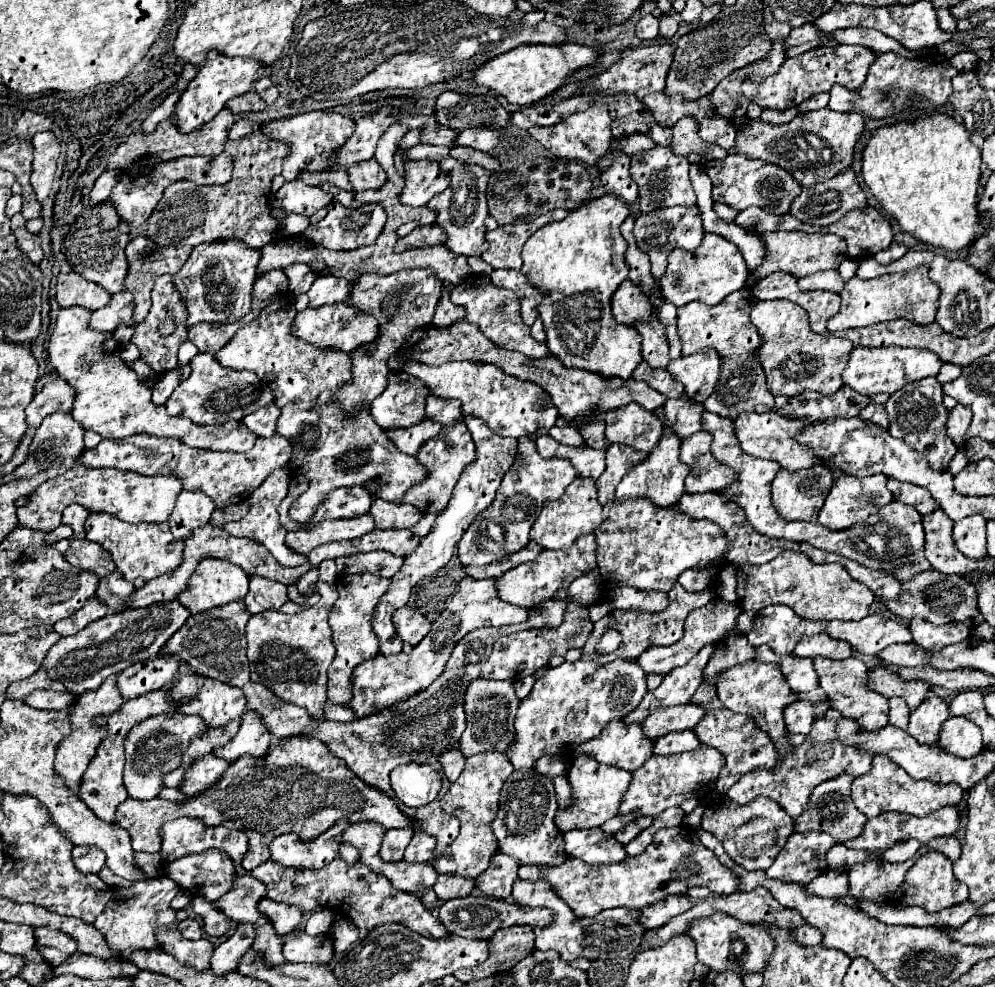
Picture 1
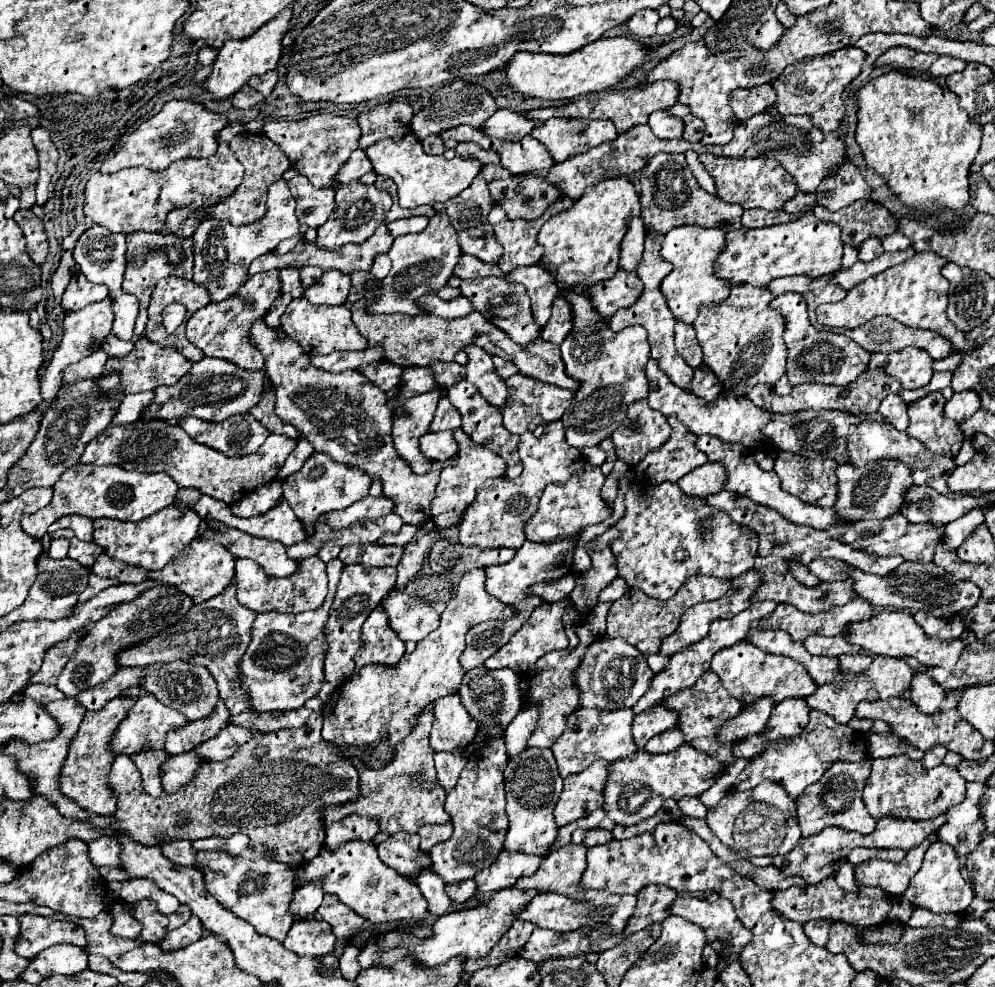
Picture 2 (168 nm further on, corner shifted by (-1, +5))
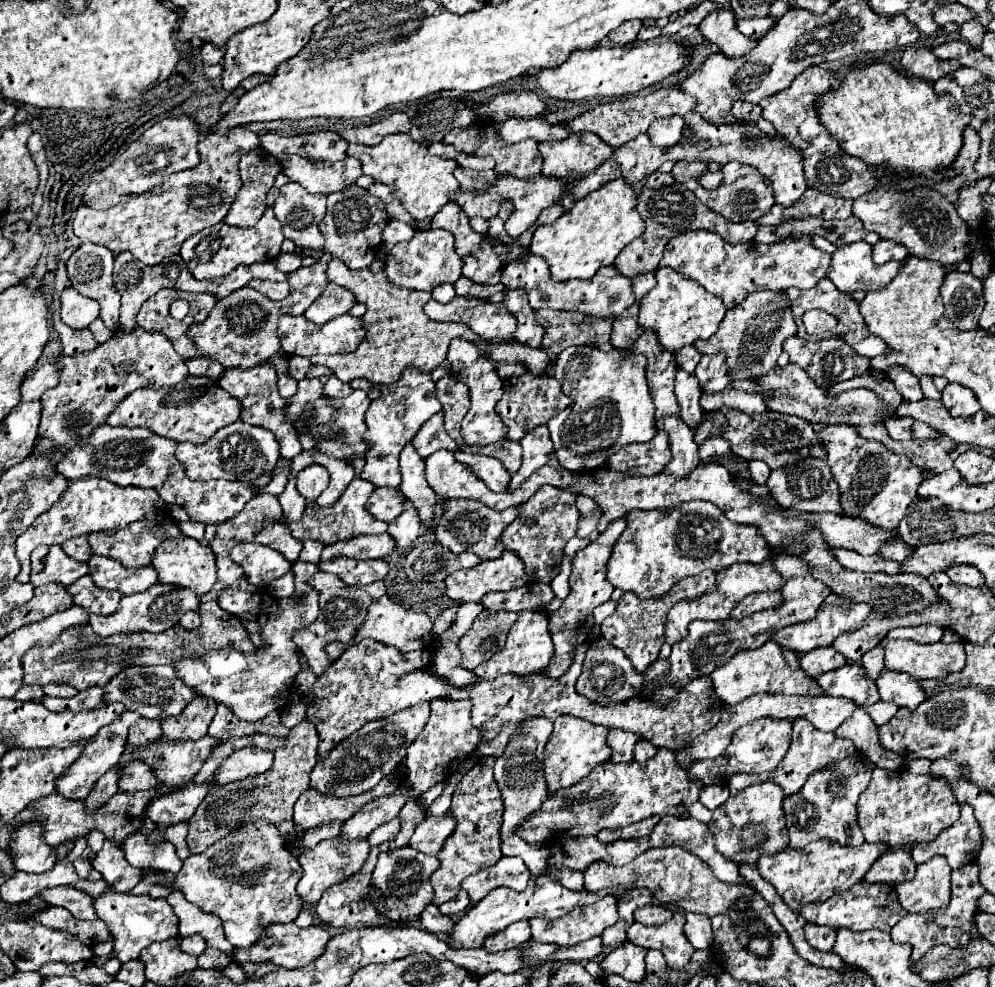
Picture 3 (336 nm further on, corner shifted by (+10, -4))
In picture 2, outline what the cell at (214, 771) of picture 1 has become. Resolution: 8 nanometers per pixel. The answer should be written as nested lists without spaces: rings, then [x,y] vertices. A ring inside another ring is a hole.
[[[191,751],[191,753],[183,753],[183,755],[171,755],[163,765],[161,765],[161,783],[165,791],[177,791],[179,787],[183,787],[183,783],[187,783],[187,779],[197,771],[197,767],[203,761]]]

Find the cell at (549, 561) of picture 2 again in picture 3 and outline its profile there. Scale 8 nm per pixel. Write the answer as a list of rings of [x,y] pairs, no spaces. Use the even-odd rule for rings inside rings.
[[[504,552],[498,560],[484,560],[476,568],[460,570],[446,578],[446,594],[460,602],[480,602],[488,592],[512,590],[530,584],[524,562],[512,552]]]

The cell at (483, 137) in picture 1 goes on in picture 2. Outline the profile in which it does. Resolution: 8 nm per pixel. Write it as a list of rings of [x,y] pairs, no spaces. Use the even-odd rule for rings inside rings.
[[[497,109],[495,115],[481,127],[489,137],[507,139],[507,141],[519,141],[525,135],[529,135],[535,127],[539,127],[539,121],[533,121],[525,115],[519,115],[511,109]]]

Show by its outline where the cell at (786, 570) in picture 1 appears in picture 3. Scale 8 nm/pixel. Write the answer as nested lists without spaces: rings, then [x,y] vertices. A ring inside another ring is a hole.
[[[776,590],[776,592],[756,592],[756,594],[750,594],[746,596],[732,612],[732,618],[740,620],[740,618],[746,618],[754,612],[762,612],[762,610],[770,610],[770,608],[776,608],[784,604],[782,600],[782,592]]]

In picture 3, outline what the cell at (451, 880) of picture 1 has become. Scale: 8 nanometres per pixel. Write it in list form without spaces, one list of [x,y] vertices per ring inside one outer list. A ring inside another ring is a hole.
[[[460,890],[456,898],[452,898],[452,900],[444,902],[444,904],[440,906],[440,912],[444,912],[446,916],[456,916],[456,914],[462,914],[462,912],[464,912],[468,906],[470,906],[468,894],[466,894],[464,890]]]

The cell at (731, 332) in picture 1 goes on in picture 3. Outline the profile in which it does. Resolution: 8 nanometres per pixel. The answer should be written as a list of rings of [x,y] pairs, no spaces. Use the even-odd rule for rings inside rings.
[[[762,290],[746,296],[742,304],[726,310],[724,320],[714,336],[708,340],[696,340],[694,348],[700,354],[726,354],[726,366],[732,380],[754,380],[776,370],[776,360],[782,354],[782,342],[796,334],[796,324],[790,312],[790,302],[782,292]]]

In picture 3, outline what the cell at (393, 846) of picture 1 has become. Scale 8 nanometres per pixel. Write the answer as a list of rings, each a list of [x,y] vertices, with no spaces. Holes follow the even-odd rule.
[[[410,846],[380,852],[378,864],[372,874],[372,884],[376,884],[384,898],[386,898],[386,908],[382,910],[390,920],[416,920],[422,912],[422,908],[432,902],[432,886],[430,886],[430,876],[438,868],[436,856],[426,856],[422,852],[416,852]]]

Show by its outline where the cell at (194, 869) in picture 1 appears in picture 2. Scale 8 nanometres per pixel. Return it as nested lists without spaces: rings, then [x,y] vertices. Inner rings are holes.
[[[187,839],[165,841],[165,843],[161,843],[161,851],[173,863],[187,865],[187,867],[195,867],[195,849],[193,849],[191,841],[187,841]]]

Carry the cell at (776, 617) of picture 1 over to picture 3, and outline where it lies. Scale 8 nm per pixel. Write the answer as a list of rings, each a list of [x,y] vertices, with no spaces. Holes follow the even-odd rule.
[[[830,594],[826,598],[826,602],[820,606],[820,612],[816,612],[816,616],[812,620],[782,628],[776,634],[772,634],[770,640],[774,640],[780,646],[788,646],[788,648],[792,648],[796,652],[810,652],[810,650],[814,650],[818,646],[832,646],[836,636],[840,636],[842,632],[850,632],[850,630],[860,628],[864,624],[864,620],[868,618],[868,614],[870,614],[868,604],[858,604],[858,602],[852,602],[852,600],[844,598],[844,596]]]

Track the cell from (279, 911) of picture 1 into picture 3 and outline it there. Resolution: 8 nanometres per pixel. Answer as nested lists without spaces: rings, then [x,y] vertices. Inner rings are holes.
[[[338,838],[334,840],[324,840],[320,842],[316,848],[312,850],[304,850],[300,854],[300,866],[304,870],[300,882],[298,882],[298,896],[300,900],[304,902],[304,908],[312,908],[314,904],[318,904],[318,900],[322,898],[322,894],[332,886],[332,884],[338,884],[342,882],[344,878],[352,876],[352,872],[356,874],[362,864],[366,862],[368,858],[368,852],[370,852],[370,844],[368,840],[352,840],[352,842],[340,842]]]

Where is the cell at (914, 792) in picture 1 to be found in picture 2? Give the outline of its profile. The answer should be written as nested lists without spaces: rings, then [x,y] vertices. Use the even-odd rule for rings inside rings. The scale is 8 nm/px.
[[[905,755],[875,759],[871,767],[871,779],[863,789],[863,801],[869,815],[879,821],[883,817],[897,819],[933,819],[947,813],[951,807],[959,805],[965,799],[965,779],[957,769],[947,765],[937,765],[925,769],[921,761],[911,761]]]

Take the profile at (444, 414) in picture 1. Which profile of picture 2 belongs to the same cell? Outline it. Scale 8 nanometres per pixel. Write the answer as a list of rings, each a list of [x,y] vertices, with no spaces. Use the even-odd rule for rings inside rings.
[[[447,397],[439,399],[433,423],[431,423],[431,431],[453,431],[461,427],[461,415],[459,411],[455,411],[455,407],[451,405],[451,401]]]

